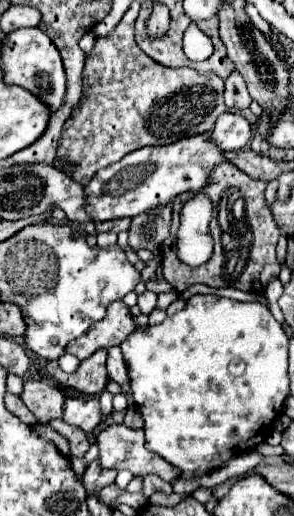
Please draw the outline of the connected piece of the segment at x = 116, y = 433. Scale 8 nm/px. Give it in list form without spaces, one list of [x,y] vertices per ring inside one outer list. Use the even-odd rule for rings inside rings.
[[[123,424],[119,426],[109,426],[97,434],[97,446],[99,446],[99,460],[103,468],[115,468],[115,470],[129,470],[135,476],[147,476],[147,474],[157,474],[167,482],[173,482],[181,476],[181,470],[165,462],[161,456],[149,452],[145,448],[145,436],[143,430],[131,430]]]

